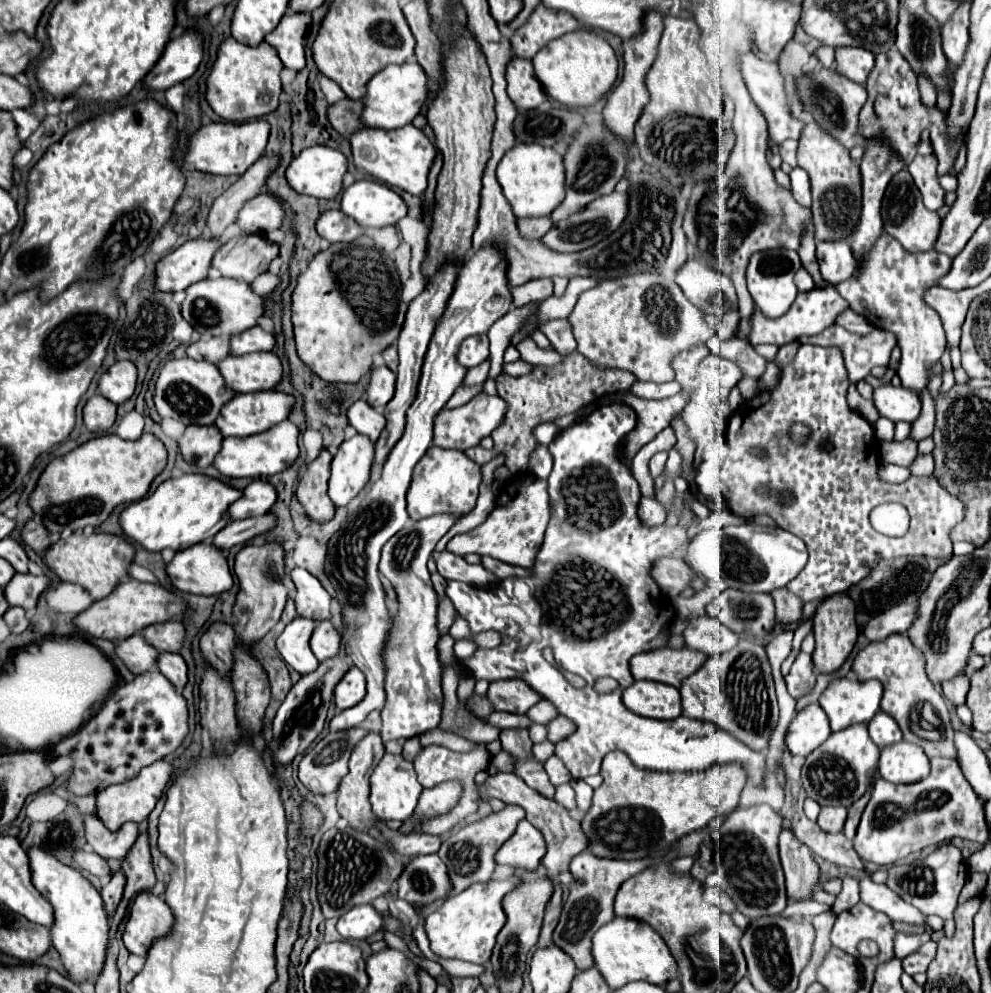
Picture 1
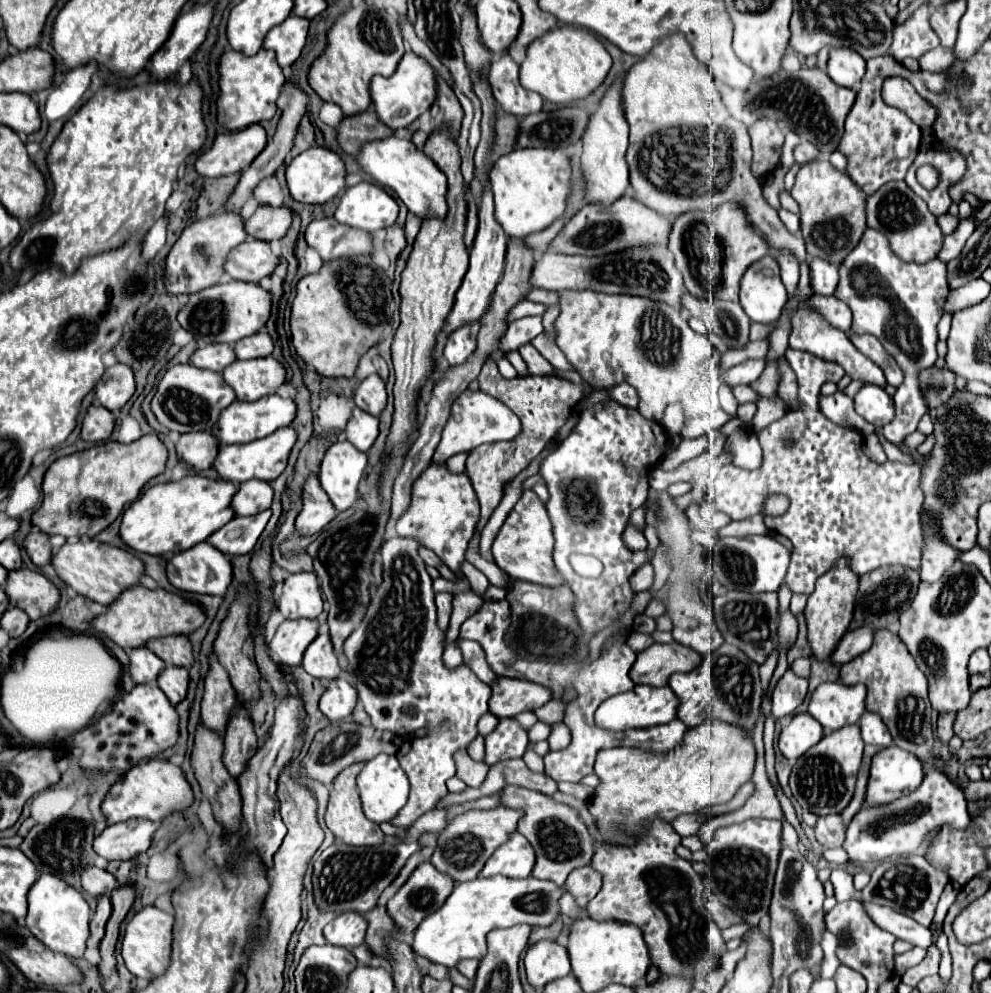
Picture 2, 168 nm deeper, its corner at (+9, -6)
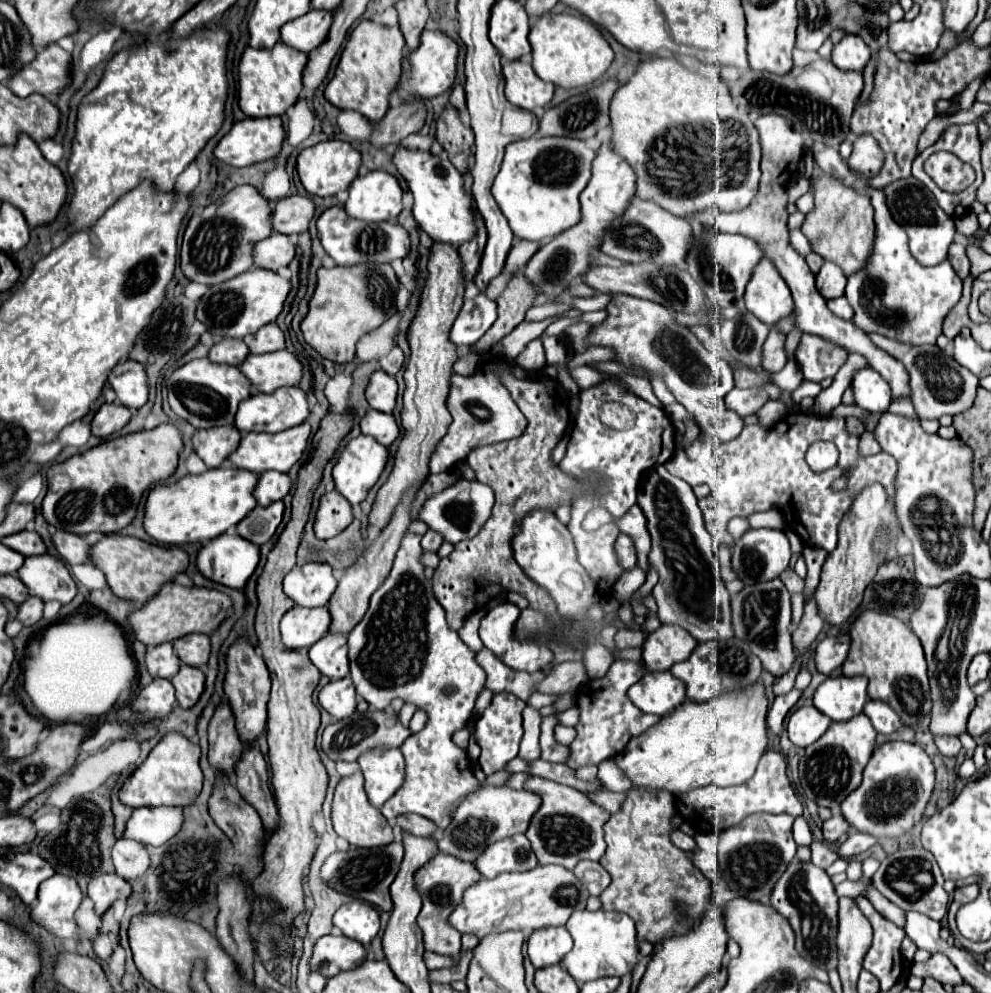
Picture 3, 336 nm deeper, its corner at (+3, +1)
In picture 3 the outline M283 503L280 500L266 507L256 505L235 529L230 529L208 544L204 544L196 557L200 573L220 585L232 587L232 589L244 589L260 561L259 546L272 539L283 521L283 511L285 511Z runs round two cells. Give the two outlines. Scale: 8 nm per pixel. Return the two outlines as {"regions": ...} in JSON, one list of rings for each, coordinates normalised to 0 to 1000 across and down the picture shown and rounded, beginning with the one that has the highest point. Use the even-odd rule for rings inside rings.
{"regions":[[[[277,505],[268,511],[258,509],[248,523],[239,528],[237,535],[246,543],[259,549],[269,547],[282,533],[286,525],[288,509],[286,505]]],[[[232,533],[225,539],[214,543],[210,548],[206,548],[200,555],[198,561],[199,571],[209,583],[234,591],[234,593],[246,593],[249,585],[255,579],[262,562],[261,549],[253,544],[246,543],[237,533]]]]}

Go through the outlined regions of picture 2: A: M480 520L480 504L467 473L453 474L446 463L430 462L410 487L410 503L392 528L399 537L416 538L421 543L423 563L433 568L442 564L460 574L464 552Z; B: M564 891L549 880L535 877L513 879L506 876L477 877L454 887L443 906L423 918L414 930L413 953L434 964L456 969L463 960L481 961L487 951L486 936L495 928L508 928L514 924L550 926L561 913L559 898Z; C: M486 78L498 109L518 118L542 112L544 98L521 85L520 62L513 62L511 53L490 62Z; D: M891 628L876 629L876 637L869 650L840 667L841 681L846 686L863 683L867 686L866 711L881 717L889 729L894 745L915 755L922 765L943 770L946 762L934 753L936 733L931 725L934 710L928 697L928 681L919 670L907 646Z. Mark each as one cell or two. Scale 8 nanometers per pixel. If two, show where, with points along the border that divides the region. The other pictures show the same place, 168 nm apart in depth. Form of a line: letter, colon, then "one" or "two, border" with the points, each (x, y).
A: two, border (422, 546), (429, 547), (444, 562)
B: one
C: one
D: one

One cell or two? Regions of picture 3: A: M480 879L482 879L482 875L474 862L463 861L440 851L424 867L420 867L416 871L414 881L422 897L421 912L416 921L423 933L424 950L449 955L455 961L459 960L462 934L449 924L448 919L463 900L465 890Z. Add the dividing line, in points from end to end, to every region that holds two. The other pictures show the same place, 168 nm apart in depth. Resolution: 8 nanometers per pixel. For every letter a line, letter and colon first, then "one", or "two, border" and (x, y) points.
A: one

